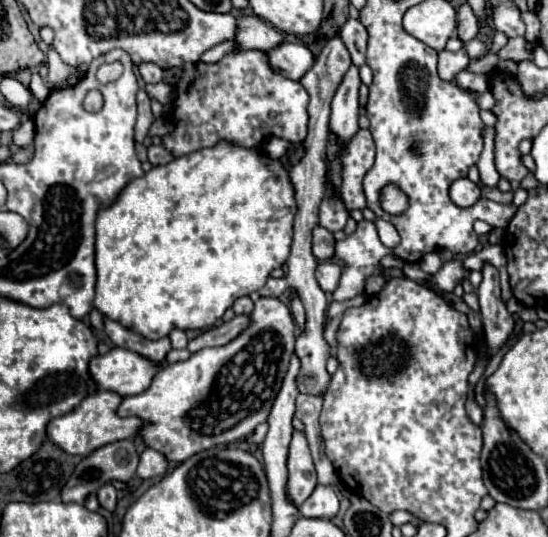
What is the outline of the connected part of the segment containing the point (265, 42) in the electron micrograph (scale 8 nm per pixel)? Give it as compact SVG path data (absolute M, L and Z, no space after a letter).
M242 16L238 18L236 32L236 50L272 50L284 42L284 34L274 26L262 22L258 16Z

